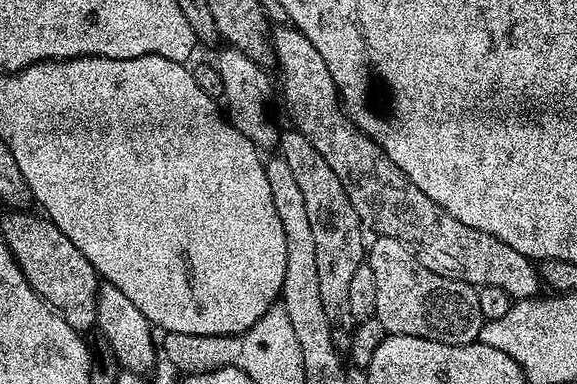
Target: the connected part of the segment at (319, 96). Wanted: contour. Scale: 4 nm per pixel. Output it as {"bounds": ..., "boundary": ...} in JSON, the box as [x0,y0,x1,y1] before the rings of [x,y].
{"bounds":[274,27,542,299],"boundary":[[[294,27],[275,30],[274,51],[280,59],[280,77],[278,85],[284,88],[284,105],[292,116],[295,128],[314,147],[318,147],[318,155],[334,167],[338,179],[342,179],[342,187],[346,187],[346,195],[350,195],[350,203],[354,203],[354,211],[358,211],[358,219],[361,225],[369,230],[377,229],[375,232],[381,237],[393,237],[408,246],[415,253],[416,258],[430,271],[447,277],[457,277],[458,280],[468,285],[497,285],[505,289],[513,299],[527,299],[535,297],[541,292],[542,282],[537,266],[526,255],[514,251],[502,239],[490,235],[486,231],[478,231],[474,227],[466,227],[466,223],[458,223],[454,215],[450,215],[434,199],[430,199],[401,171],[387,155],[384,154],[380,142],[371,141],[369,137],[348,118],[344,112],[341,102],[338,100],[336,84],[326,67],[326,59],[318,55],[318,47],[310,43],[304,34]]]}

